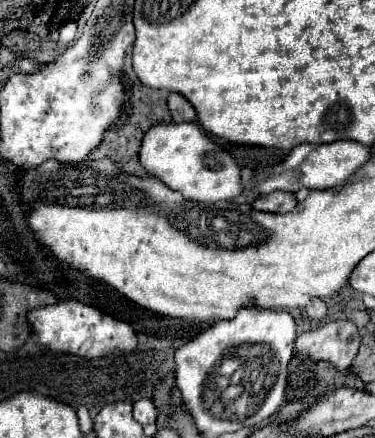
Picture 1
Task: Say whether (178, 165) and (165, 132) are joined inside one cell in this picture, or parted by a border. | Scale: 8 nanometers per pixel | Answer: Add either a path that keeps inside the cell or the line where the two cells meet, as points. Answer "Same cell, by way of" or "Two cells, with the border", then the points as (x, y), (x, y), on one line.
Same cell, by way of (170, 161), (172, 147)

